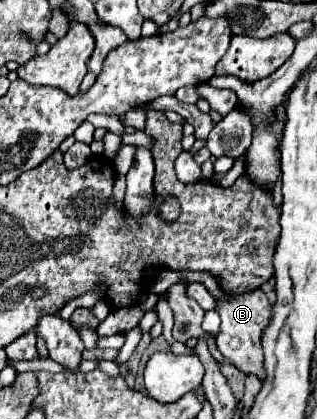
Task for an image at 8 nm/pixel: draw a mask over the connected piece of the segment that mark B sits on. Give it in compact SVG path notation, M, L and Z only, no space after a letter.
M256 288L252 292L246 294L226 294L222 290L224 298L216 300L216 312L220 314L220 332L216 336L216 344L218 350L222 352L222 356L232 362L236 368L240 368L246 374L256 374L258 378L264 376L264 366L262 366L262 344L260 344L260 336L264 326L268 324L270 316L272 316L272 304L268 302L266 294Z

